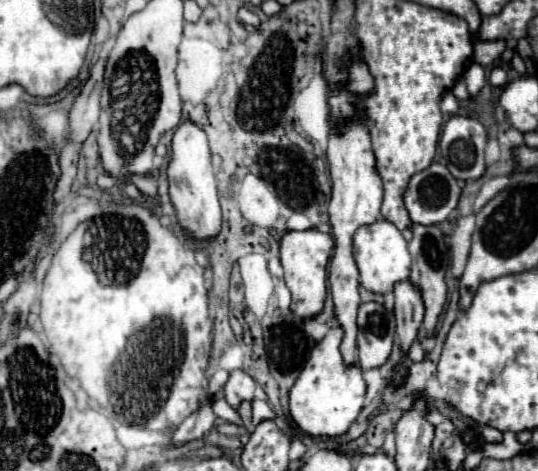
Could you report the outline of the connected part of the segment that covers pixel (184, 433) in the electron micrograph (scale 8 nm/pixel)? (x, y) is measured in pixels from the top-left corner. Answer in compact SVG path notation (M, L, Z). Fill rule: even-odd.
M204 401L194 413L190 413L182 425L174 431L172 435L172 443L184 443L184 441L192 441L192 439L200 439L204 437L216 423L216 415L212 411L212 401Z

